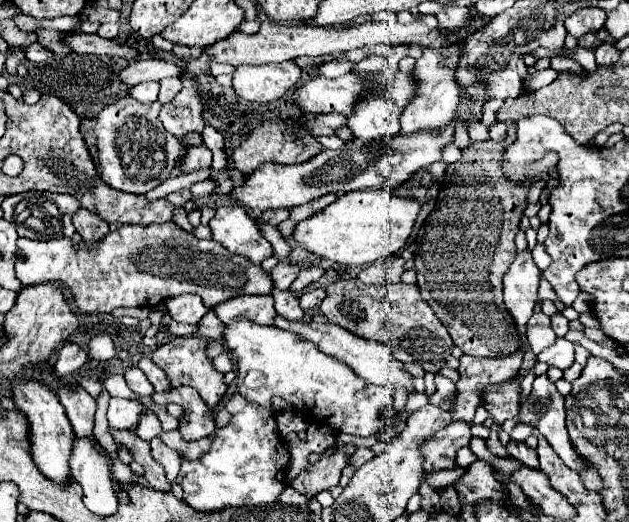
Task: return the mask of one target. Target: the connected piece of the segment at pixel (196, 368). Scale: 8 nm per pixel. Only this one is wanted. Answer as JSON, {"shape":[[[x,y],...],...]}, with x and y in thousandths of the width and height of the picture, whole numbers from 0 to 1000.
{"shape":[[[285,644],[269,651],[266,659],[256,659],[243,678],[240,690],[266,716],[272,743],[285,743],[285,739],[304,739],[316,751],[316,759],[323,762],[323,770],[329,774],[329,782],[335,789],[342,789],[342,782],[348,778],[348,770],[355,766],[361,739],[355,732],[355,716],[345,713],[335,697],[335,686],[326,682],[326,663],[329,651],[316,648],[316,644]]]}

